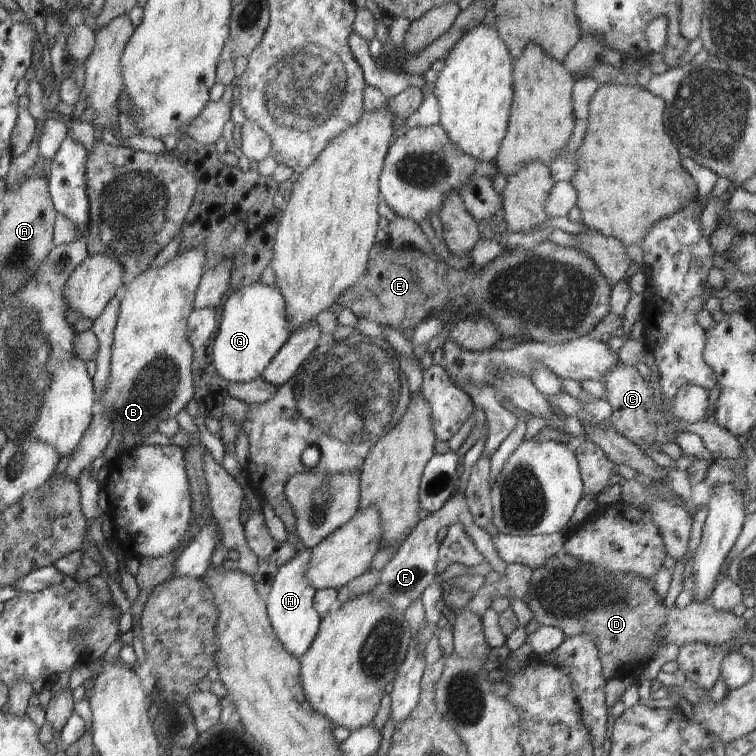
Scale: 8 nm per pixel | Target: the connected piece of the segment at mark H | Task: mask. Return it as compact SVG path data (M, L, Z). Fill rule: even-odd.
M306 548L304 551L293 554L290 562L280 565L267 602L267 612L270 624L276 632L276 638L280 640L284 650L298 660L312 646L322 620L322 616L314 608L313 600L317 590L308 584L308 578L306 578L308 562L310 562L310 549Z

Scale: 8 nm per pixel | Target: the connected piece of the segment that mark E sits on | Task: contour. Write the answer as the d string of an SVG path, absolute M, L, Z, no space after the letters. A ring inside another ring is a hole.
M545 241L538 244L534 251L505 249L502 251L504 252L502 256L498 255L483 268L477 268L472 262L465 270L455 270L444 263L436 253L428 256L418 249L414 252L414 248L412 252L408 252L408 258L418 260L414 266L394 266L396 262L398 264L404 262L402 252L400 258L392 258L396 254L390 250L390 244L380 246L378 250L371 250L374 252L374 256L371 256L372 262L376 266L367 266L370 268L370 282L366 280L366 274L362 274L354 286L350 286L346 292L336 298L336 304L349 308L356 318L366 318L372 323L380 324L382 327L390 326L401 333L408 328L415 330L420 322L433 315L440 316L444 325L452 325L460 319L476 316L476 318L488 318L496 326L502 338L531 340L547 345L567 343L578 337L594 335L596 326L610 314L610 282L581 250ZM460 296L466 298L466 305L456 314L452 314L450 304Z

